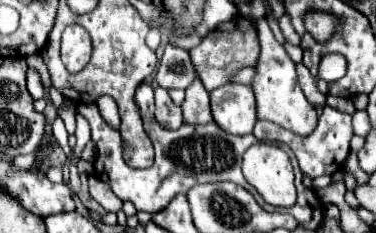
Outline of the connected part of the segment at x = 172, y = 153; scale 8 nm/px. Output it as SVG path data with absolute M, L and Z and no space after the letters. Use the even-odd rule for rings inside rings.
M145 81L137 87L137 105L141 109L141 117L145 123L147 133L153 133L153 145L155 145L155 161L151 169L131 169L123 161L121 153L121 135L119 131L111 129L103 117L99 115L97 105L79 105L79 113L89 121L91 125L91 139L97 147L95 157L95 175L97 179L105 181L121 201L131 201L137 211L157 213L169 205L169 201L189 191L189 175L193 175L195 183L221 183L231 181L241 187L245 187L245 177L241 173L241 159L245 149L249 149L255 143L255 135L231 135L219 129L215 121L207 125L189 125L183 123L179 129L171 131L159 125L155 119L155 105L153 105L153 87Z

